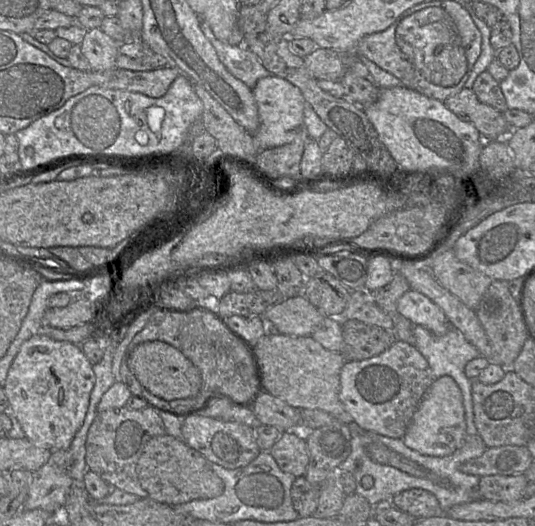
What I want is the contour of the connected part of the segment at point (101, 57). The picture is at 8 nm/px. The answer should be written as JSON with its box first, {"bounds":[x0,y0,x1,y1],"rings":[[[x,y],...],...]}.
{"bounds":[80,28,120,71],"rings":[[[100,28],[88,30],[80,46],[92,70],[105,71],[115,68],[120,43]]]}

